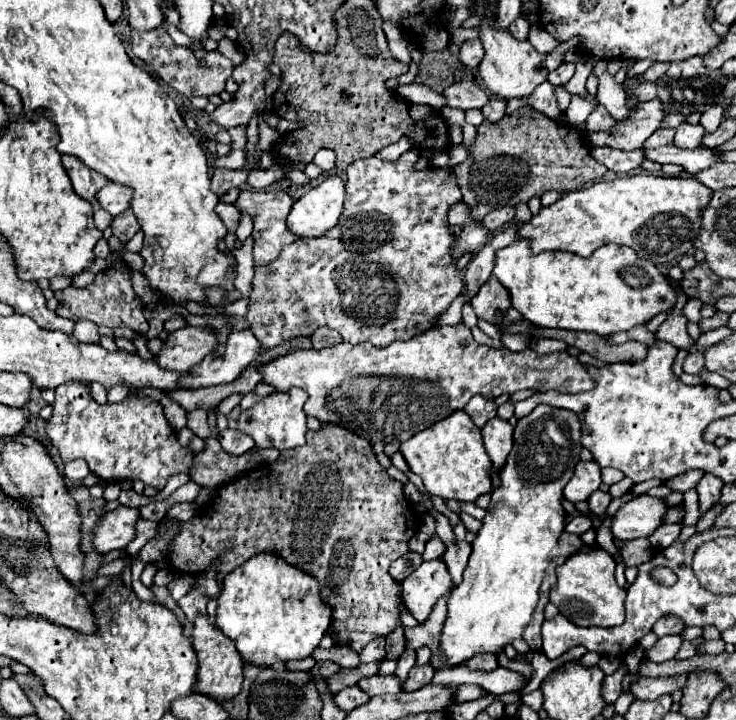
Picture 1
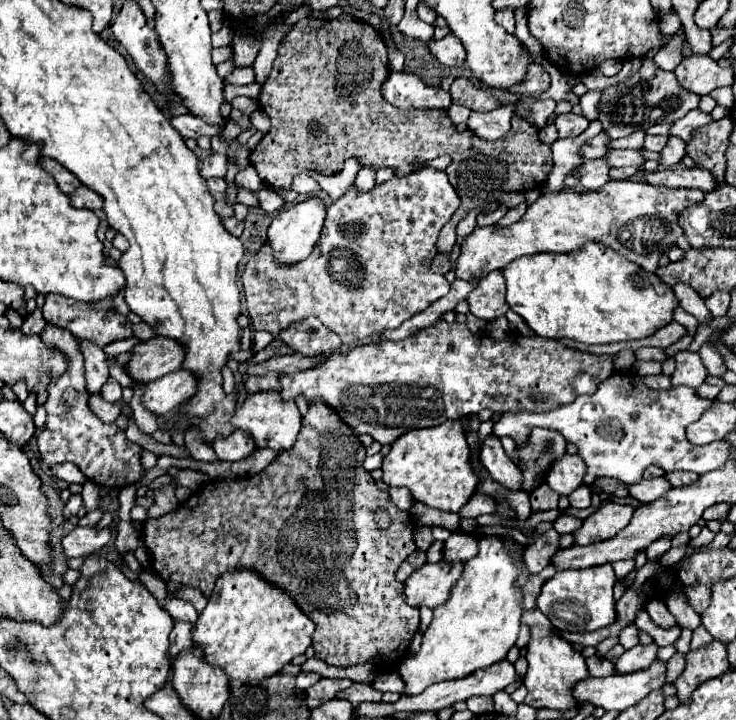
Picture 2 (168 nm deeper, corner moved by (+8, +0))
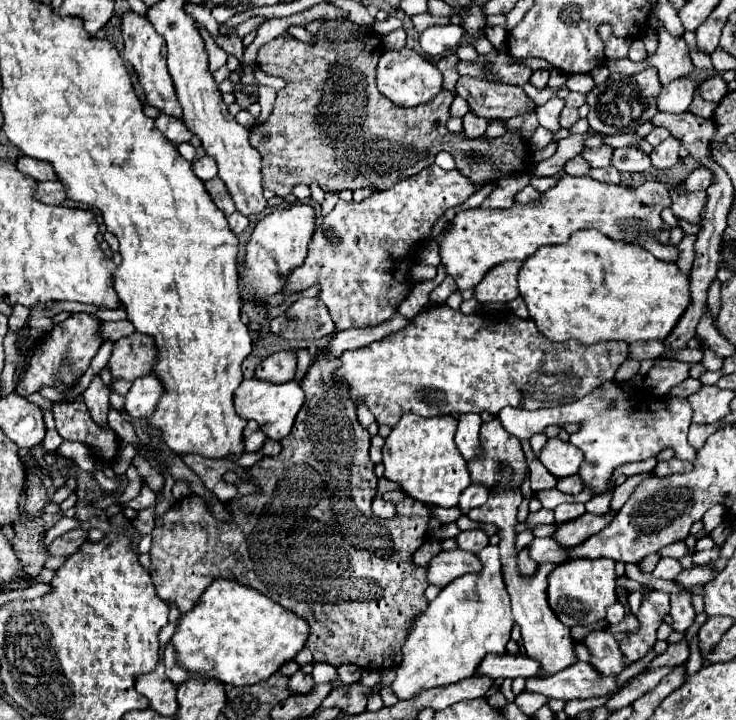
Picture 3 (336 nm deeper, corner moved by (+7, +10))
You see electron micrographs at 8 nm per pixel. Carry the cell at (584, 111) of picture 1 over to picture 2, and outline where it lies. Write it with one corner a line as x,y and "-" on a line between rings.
588,91
586,95
580,97
582,113
584,113
584,117
588,117
588,119
596,119
596,117
598,117
598,105
600,105
600,93

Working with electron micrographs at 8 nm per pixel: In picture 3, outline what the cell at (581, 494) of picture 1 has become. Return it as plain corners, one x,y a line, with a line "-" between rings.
551,437
541,449
539,461
549,469
551,475
561,479
561,477
575,475
579,471
583,453
575,445
565,443
559,437

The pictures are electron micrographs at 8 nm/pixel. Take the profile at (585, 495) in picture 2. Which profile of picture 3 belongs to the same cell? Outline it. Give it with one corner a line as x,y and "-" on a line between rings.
579,475
563,477
557,481
557,489
563,493
579,493
579,491
583,491
583,481

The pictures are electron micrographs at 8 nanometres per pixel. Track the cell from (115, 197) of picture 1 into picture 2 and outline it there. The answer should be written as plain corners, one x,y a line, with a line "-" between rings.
86,185
78,187
78,189
70,195
70,203
72,203
74,207
84,207
94,211
100,211
100,209
102,209
102,197
96,195
96,191
90,191
90,187
86,187

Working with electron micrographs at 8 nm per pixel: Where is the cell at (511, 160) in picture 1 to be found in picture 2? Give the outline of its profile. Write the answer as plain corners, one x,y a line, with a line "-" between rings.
342,13
332,21
314,17
298,21
284,39
284,43
280,45
272,73
268,75
260,93
260,109
272,121
270,131
264,135
264,139
256,145
256,149
250,155
250,163
258,171
260,179
266,185
290,189
294,175
304,173
308,169
332,175
342,169
342,163
348,157
358,157
362,165
370,165
374,169
394,167
398,175
408,175
414,171
410,167
412,161
424,163
440,155
450,155
454,165
454,171
450,171
452,175
450,181
458,189
462,203
458,211
452,215
452,219
440,231
440,237
436,241
440,253
452,251
456,243
456,225
468,215
468,211
484,207
490,201
496,201
496,195
500,193
530,191
534,187
540,187
540,183
548,179
548,173
552,171
550,145
538,139
538,129
524,117
514,115
512,129
498,141
478,139
468,129
458,133
446,111
418,111
418,109
402,111
400,107
386,103
386,99
382,99
380,87
388,73
390,73
390,61
386,43
372,25
352,19
348,13

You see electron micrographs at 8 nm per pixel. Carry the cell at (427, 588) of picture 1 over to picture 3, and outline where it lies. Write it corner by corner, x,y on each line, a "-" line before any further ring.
463,549
441,551
429,563
429,583
445,587
461,575
479,573
481,561
475,553
467,553

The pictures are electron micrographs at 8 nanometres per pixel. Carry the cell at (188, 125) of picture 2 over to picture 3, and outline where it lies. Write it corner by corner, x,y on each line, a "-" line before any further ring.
159,115
155,119
155,127
167,137
167,141
179,145
179,143
185,143
193,137
193,133
185,127
183,119
175,119
175,117
167,117
167,115

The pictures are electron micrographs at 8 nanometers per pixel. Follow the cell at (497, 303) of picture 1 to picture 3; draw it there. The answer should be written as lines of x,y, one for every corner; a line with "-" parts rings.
507,261
503,265
497,265
483,277
483,281
475,287
475,299
481,303
487,301
513,301
519,295
519,285
517,285
517,275
523,263
519,261

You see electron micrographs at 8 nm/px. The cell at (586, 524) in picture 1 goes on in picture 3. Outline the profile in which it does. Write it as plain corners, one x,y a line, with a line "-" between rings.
563,503
555,509
555,523
565,523
571,519
577,519
585,513
585,505
583,503

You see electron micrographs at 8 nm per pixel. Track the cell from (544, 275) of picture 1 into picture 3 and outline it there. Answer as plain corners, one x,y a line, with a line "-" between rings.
597,229
575,231
563,245
541,247
523,263
519,273
519,291
529,307
529,317
537,323
539,333
553,343
569,339
577,339
587,345
599,341
663,341
691,305
689,277
683,275
675,263
659,261
639,245
611,241

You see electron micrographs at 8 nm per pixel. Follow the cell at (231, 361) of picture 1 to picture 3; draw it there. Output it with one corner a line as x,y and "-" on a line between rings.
155,375
139,377
133,381
133,387
125,395
123,411
133,419
147,419
155,409
161,393
163,393
163,385

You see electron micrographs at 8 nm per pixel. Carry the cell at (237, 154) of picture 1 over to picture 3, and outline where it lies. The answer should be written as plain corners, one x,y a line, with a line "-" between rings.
203,155
203,157
195,159
191,167
193,167
193,173
195,173
195,177
199,177
201,181
209,181
211,177
215,177
215,175
217,175
215,161
213,161
211,157
207,157
207,155

